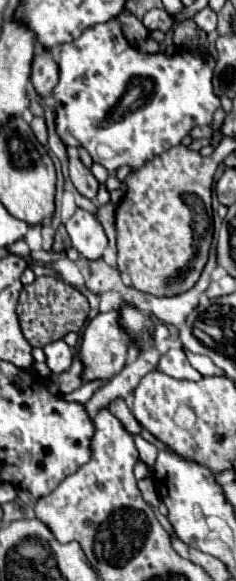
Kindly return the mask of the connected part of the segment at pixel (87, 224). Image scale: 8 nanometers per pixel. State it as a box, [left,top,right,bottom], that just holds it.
[66,210,108,260]

